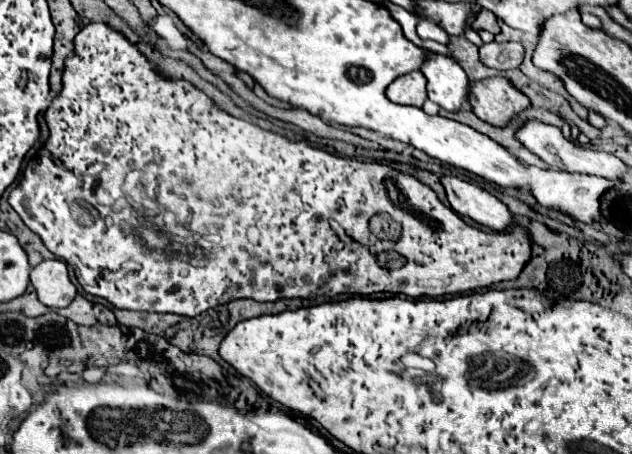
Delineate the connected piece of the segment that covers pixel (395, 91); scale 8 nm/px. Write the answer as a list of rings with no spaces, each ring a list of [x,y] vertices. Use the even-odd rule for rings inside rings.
[[[418,70],[402,74],[386,88],[386,96],[396,104],[422,106],[426,100],[426,76]]]

